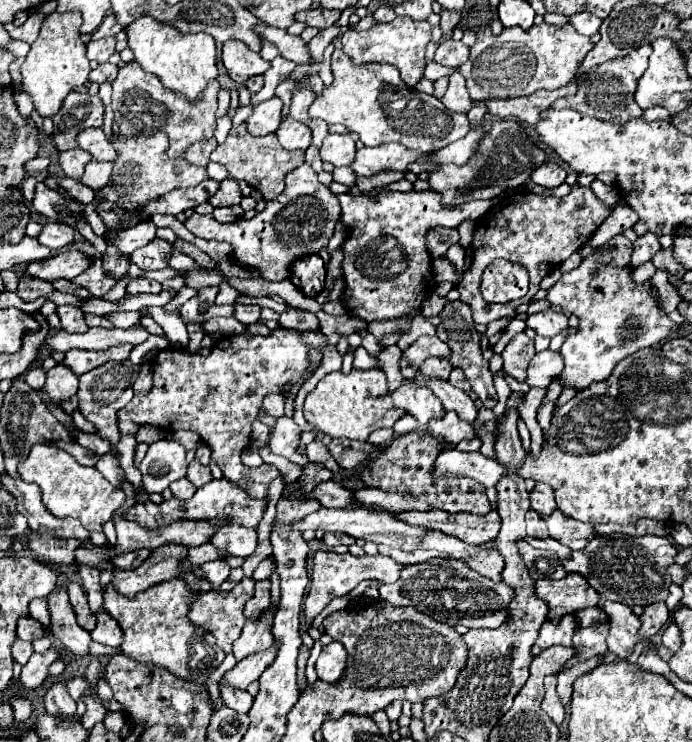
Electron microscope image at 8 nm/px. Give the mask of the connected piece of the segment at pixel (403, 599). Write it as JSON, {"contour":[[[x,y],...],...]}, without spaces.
{"contour":[[[434,557],[432,563],[406,565],[400,579],[392,585],[380,585],[380,599],[392,605],[412,605],[420,607],[422,613],[438,619],[446,625],[464,627],[498,627],[508,615],[508,603],[512,599],[512,589],[506,583],[494,583],[482,575],[466,577],[464,573],[474,573],[464,563],[454,559]]]}

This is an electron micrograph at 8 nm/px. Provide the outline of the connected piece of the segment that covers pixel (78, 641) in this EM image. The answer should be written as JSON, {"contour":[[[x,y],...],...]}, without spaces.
{"contour":[[[64,587],[54,589],[48,595],[48,607],[50,607],[52,633],[64,643],[64,647],[70,649],[74,655],[80,655],[80,657],[90,655],[92,637],[88,631],[84,631],[76,623],[76,615],[72,611],[72,605],[68,601],[68,593]]]}

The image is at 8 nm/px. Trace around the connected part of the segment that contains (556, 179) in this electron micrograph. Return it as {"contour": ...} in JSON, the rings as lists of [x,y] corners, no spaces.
{"contour":[[[548,161],[548,163],[540,165],[538,169],[534,169],[534,171],[532,171],[532,175],[530,175],[530,179],[532,179],[534,183],[542,185],[542,187],[554,189],[554,187],[558,187],[558,185],[562,185],[562,183],[564,183],[566,175],[568,175],[568,173],[566,173],[566,169],[562,169],[558,163]]]}

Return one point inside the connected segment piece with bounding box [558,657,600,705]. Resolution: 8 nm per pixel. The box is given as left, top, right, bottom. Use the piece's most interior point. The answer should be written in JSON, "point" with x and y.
{"point":[566,678]}

